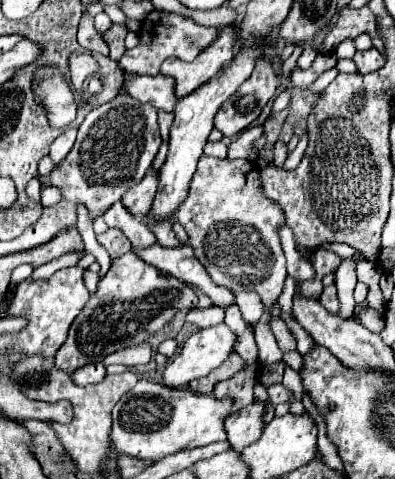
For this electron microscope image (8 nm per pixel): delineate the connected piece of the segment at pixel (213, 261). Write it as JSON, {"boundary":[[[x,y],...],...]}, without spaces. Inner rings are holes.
{"boundary":[[[202,155],[198,169],[190,181],[190,193],[182,205],[174,211],[172,221],[178,221],[186,233],[188,243],[194,249],[194,257],[206,267],[208,275],[216,285],[222,285],[230,291],[256,291],[264,305],[274,305],[282,293],[286,279],[284,251],[280,245],[280,229],[286,225],[282,207],[276,201],[270,201],[264,195],[258,169],[246,159],[216,159]]]}

